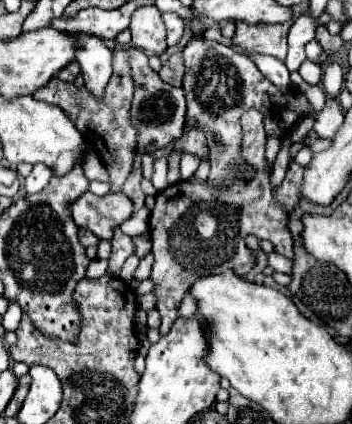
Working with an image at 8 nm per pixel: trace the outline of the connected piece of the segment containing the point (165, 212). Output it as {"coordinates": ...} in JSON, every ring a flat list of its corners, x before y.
{"coordinates":[[248,109,242,113,240,117,240,125,242,125,242,149,240,155,244,159,244,165,254,169,254,175,250,179,240,179,240,177,232,177,230,181,226,181,226,185,220,187,212,187,208,181,198,181,196,175,192,175,186,181,180,181,172,187,166,187,164,191,156,193,156,203,154,209,150,213,150,239,152,239,152,253,154,253,154,265,152,265,152,273,150,279,154,283,154,297,156,297,156,309,162,317,162,325,160,325,160,335,164,337,172,323,178,317,178,305,184,299,184,295,188,293,190,285,202,277,202,273,206,271,206,275,214,275,214,273,222,273,226,269,234,269,238,275,248,275,254,265,256,265,256,255,246,247,244,239,246,235,256,235,260,239,268,239,274,247,276,253,290,257,292,259,292,235,286,229,286,211,284,207,276,205,272,199,272,185,270,185,270,169,268,169,268,161,266,161,266,131,264,131,264,121,262,121,262,113,258,109]]}

